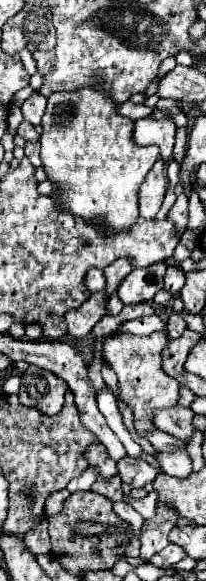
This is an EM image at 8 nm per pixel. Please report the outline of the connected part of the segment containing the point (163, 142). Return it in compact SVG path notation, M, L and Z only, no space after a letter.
M138 119L134 127L134 141L138 145L158 145L160 155L164 161L172 159L172 149L174 149L174 133L176 125L170 119Z

